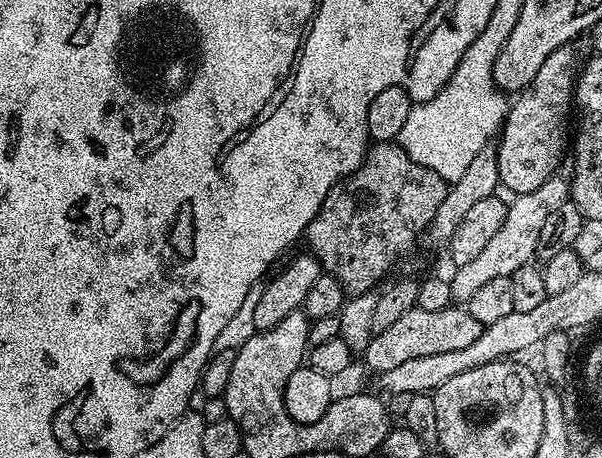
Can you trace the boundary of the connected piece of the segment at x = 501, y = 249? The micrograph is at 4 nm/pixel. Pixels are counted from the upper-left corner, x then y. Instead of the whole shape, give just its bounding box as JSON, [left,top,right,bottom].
[448,177,570,304]

